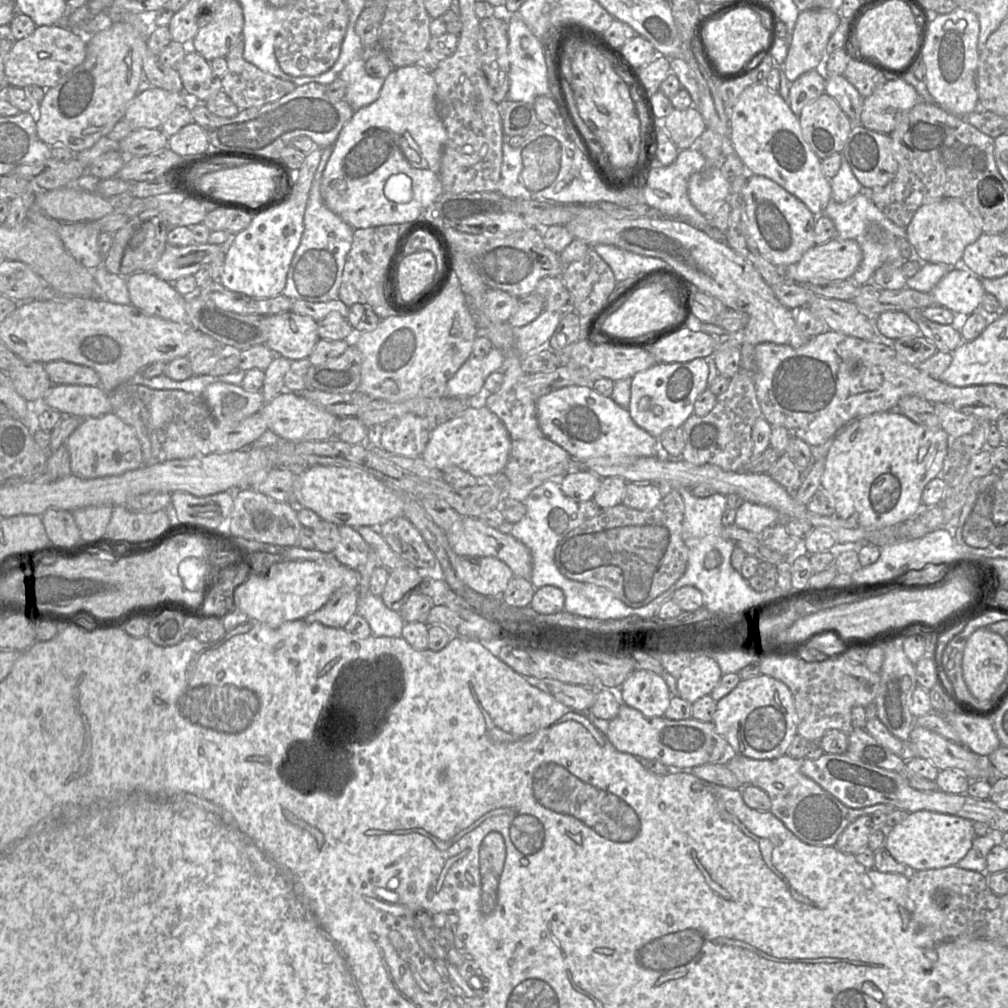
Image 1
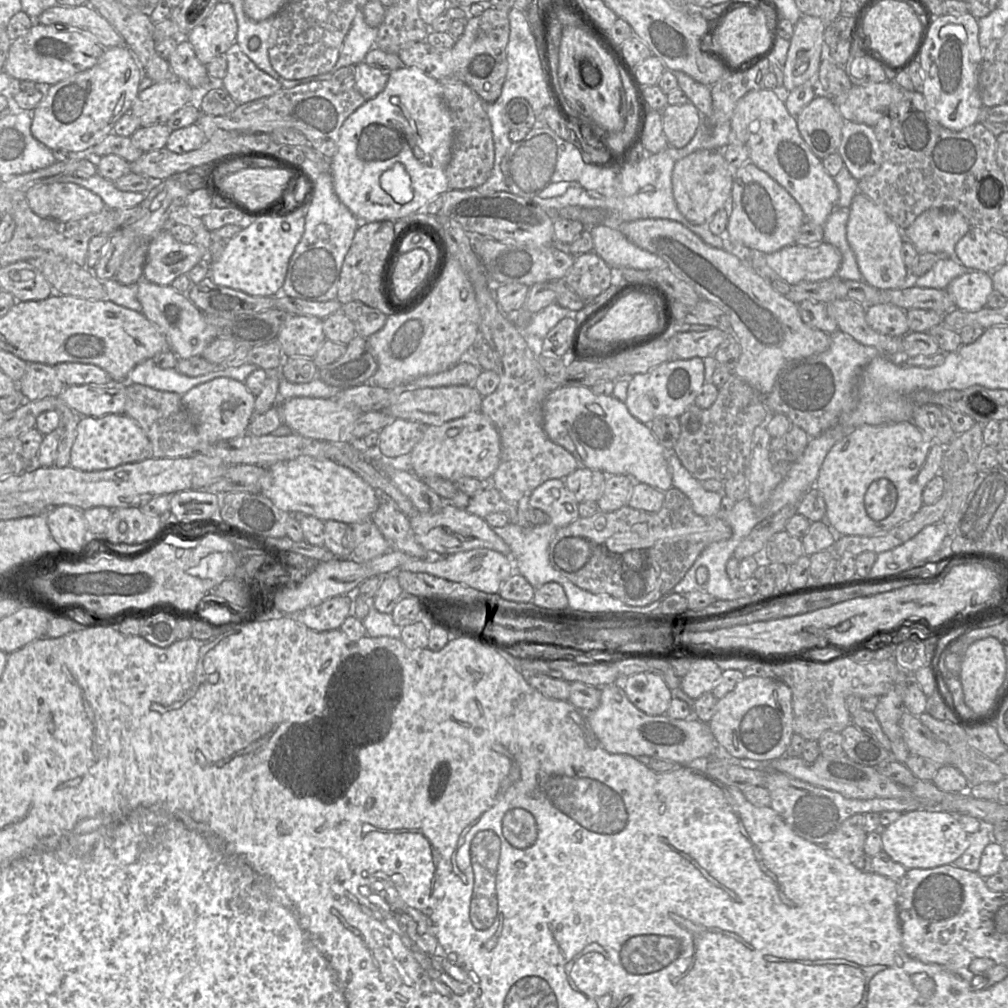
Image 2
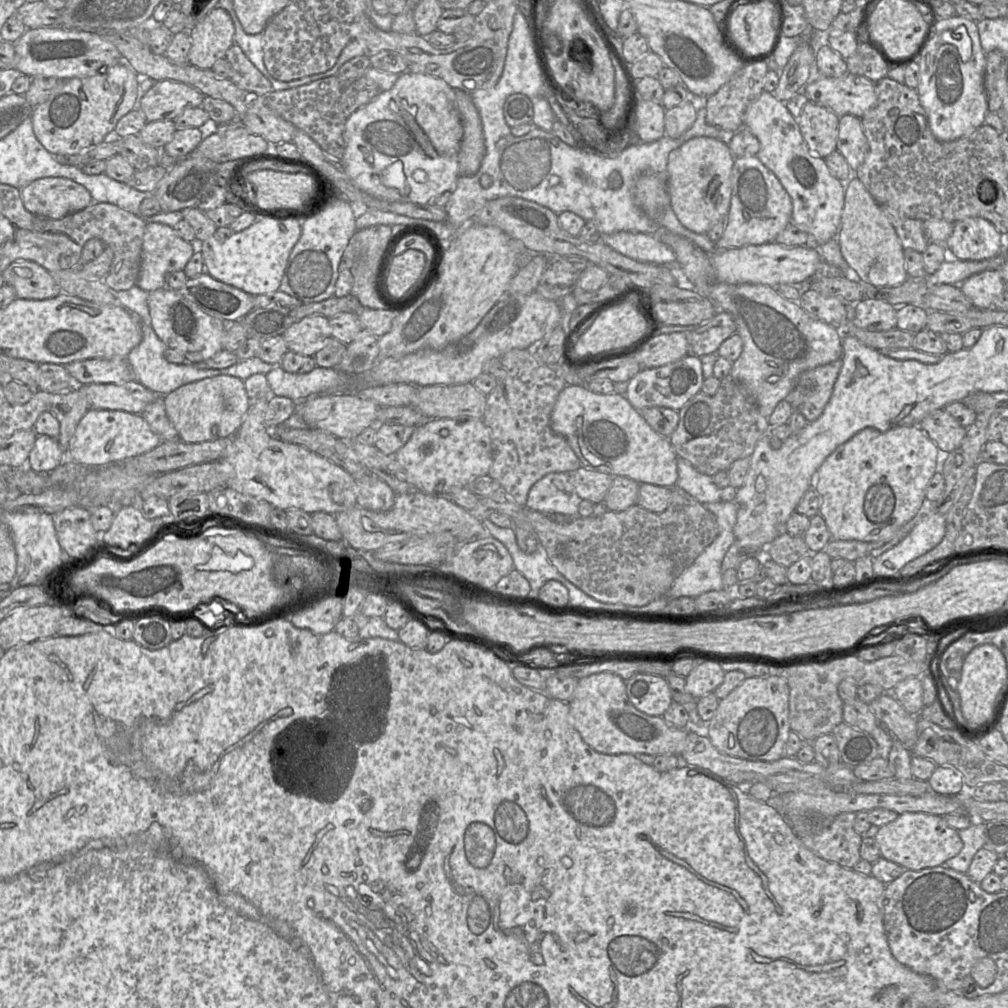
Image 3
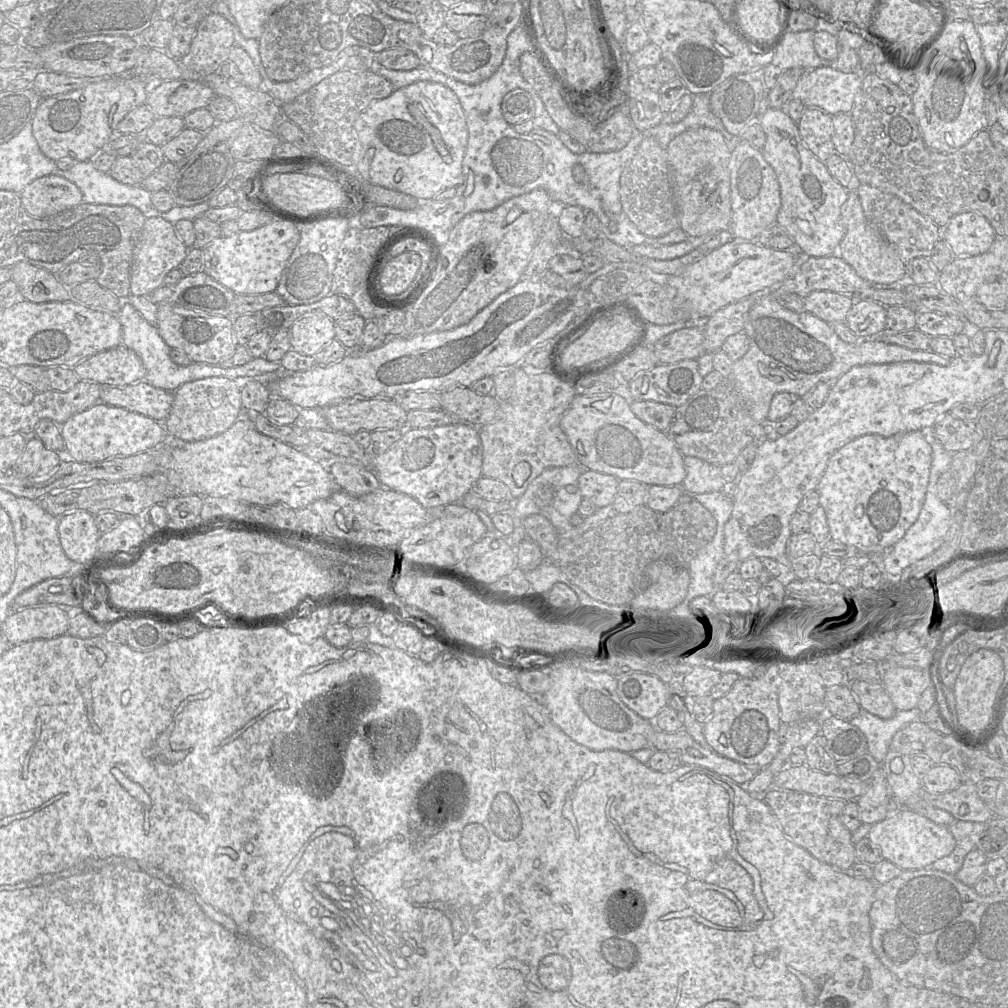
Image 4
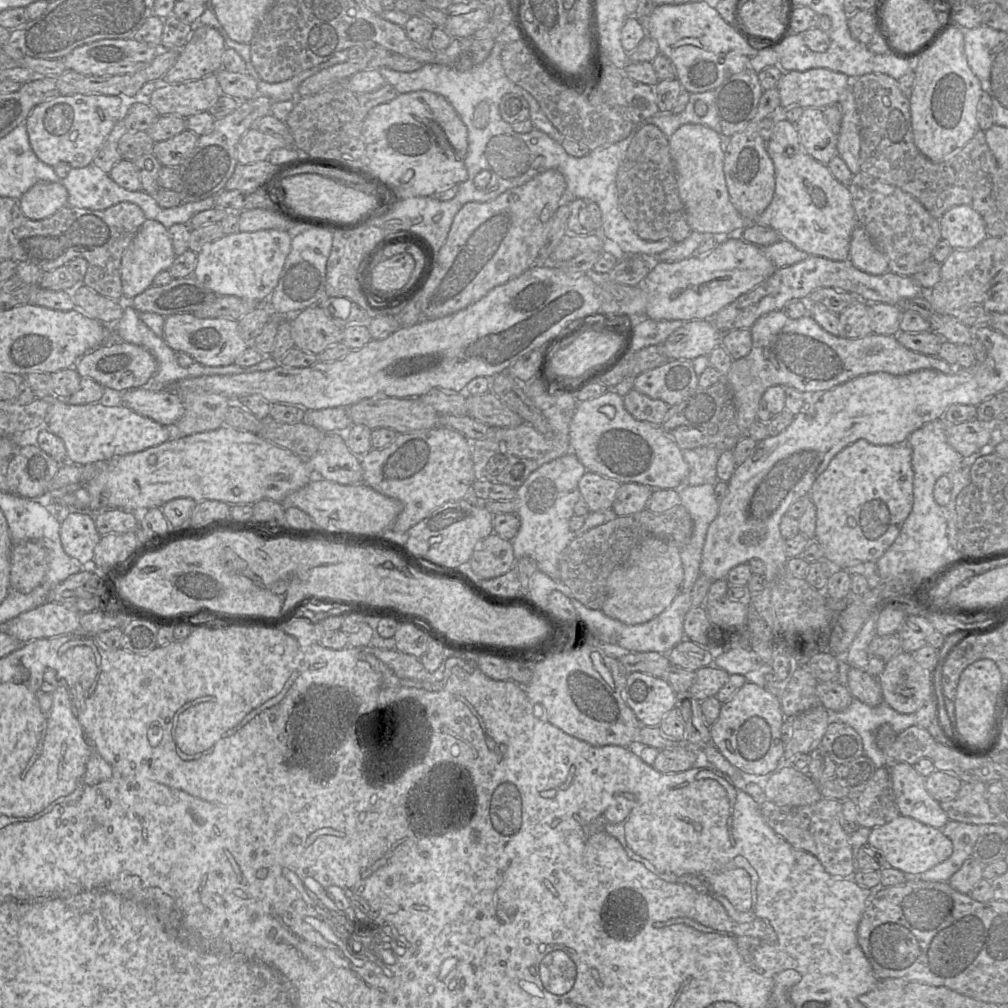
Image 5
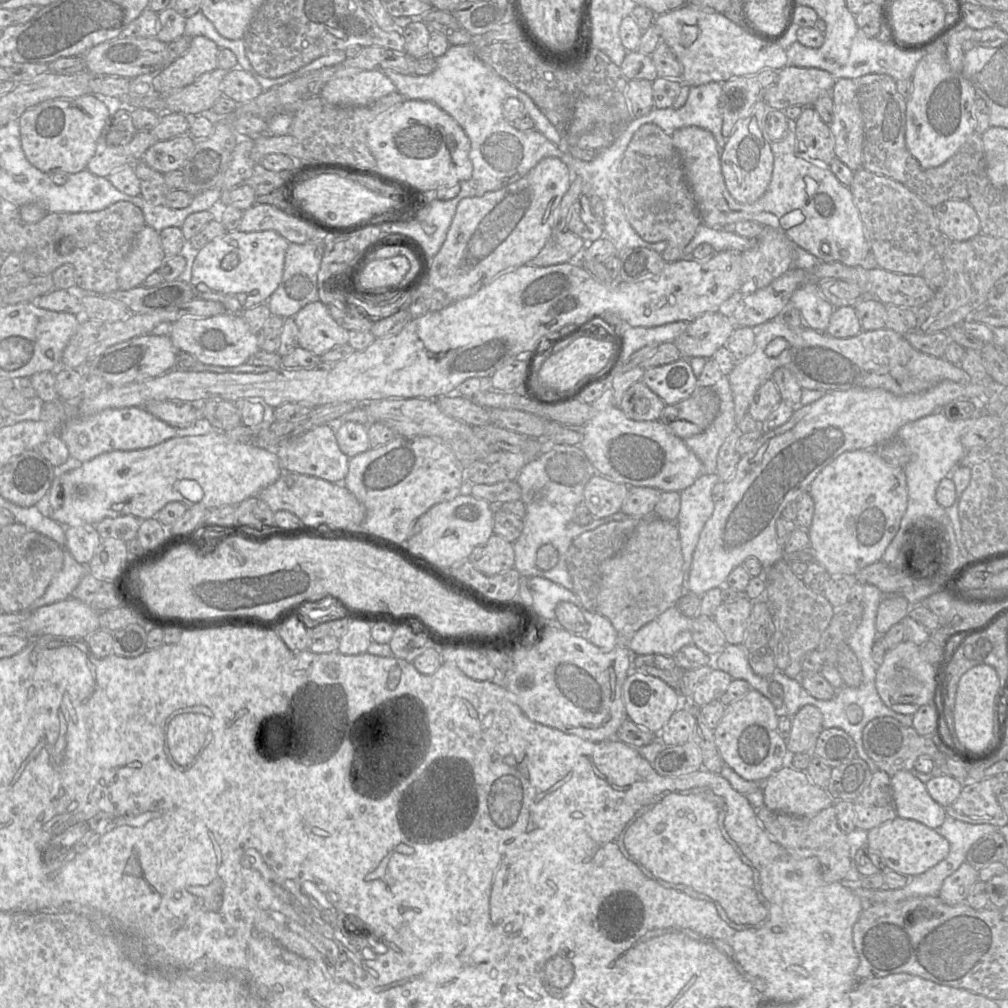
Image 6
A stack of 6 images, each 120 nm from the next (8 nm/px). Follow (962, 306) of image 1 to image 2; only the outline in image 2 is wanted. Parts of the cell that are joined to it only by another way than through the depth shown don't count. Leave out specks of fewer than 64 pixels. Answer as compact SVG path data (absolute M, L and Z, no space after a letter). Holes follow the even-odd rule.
M970 271L953 279L945 290L953 299L956 308L977 312L986 307L994 288L989 273Z

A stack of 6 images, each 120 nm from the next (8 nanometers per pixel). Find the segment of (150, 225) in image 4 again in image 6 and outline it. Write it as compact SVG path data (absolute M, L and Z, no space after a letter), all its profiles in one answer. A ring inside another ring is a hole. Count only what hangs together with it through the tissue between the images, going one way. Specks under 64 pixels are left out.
M145 225L137 234L118 270L118 286L129 290L143 285L146 278L157 271L165 254L159 232Z

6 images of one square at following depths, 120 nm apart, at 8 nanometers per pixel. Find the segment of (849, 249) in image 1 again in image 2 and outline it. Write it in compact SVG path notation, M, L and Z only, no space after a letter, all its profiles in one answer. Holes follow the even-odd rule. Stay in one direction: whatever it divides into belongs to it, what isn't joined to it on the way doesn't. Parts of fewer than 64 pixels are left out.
M820 242L815 245L799 246L793 244L766 254L767 265L775 271L785 282L793 286L799 282L816 282L836 276L842 262L841 252L833 245Z

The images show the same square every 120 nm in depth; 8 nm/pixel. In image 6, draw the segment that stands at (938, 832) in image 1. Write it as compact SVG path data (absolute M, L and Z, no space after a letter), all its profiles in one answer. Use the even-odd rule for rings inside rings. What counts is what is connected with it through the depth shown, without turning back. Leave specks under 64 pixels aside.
M898 816L869 830L868 845L890 870L905 876L916 876L926 872L944 860L950 849L948 840L935 829Z

